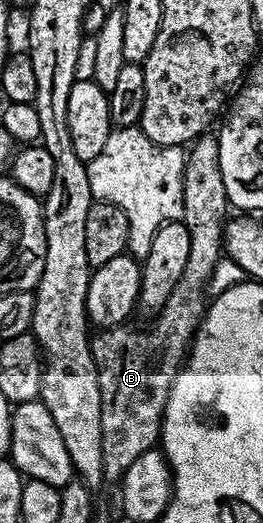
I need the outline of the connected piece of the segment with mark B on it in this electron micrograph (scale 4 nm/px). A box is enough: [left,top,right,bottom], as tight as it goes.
[90,132,228,483]

